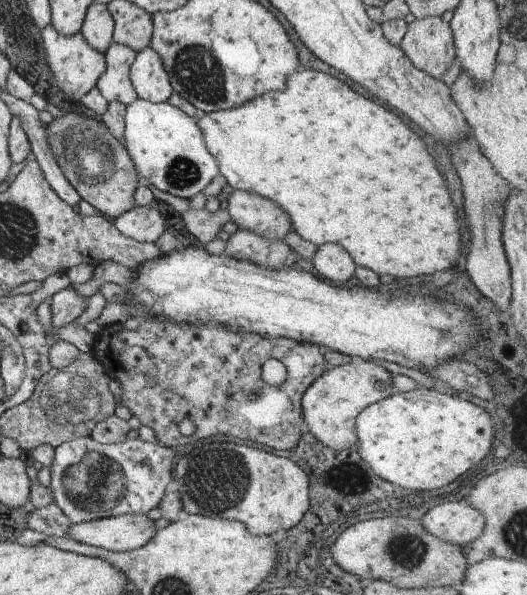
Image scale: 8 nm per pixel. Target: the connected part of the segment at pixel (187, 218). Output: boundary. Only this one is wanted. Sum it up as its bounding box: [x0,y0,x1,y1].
[183,208,231,245]

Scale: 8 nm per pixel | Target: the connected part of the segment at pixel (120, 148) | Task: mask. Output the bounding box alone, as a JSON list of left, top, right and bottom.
[46,113,140,220]

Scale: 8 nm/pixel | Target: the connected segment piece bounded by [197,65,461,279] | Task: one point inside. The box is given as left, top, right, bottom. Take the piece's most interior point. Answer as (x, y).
(348, 171)

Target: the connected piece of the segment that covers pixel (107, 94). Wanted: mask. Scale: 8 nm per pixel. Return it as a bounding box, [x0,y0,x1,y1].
[97,41,138,106]

